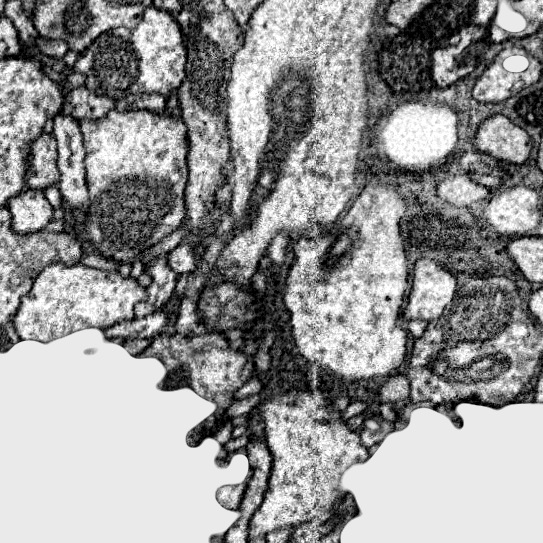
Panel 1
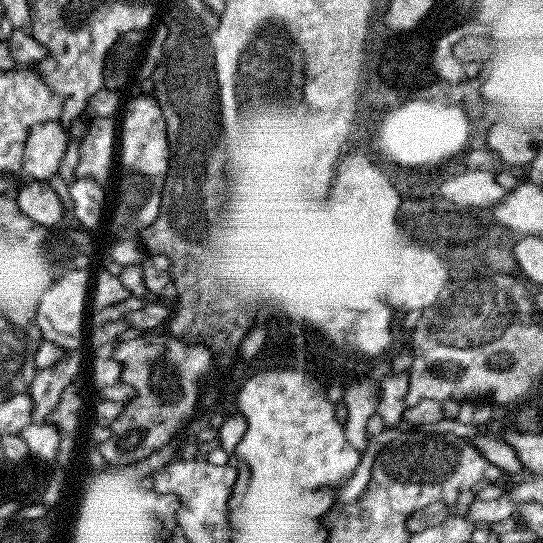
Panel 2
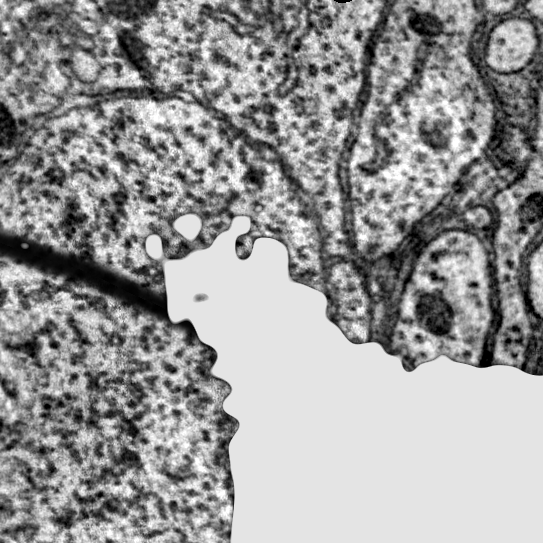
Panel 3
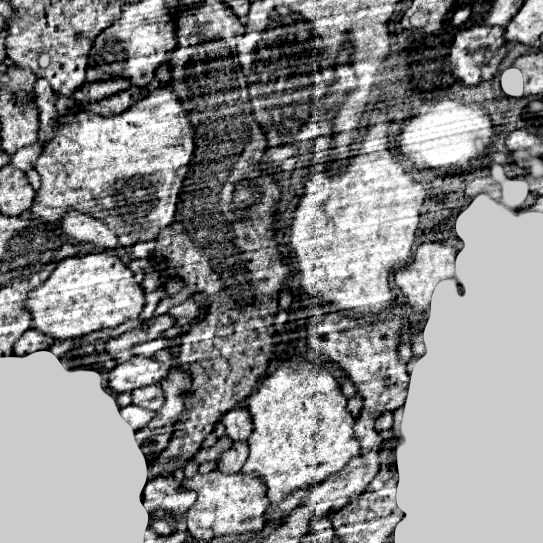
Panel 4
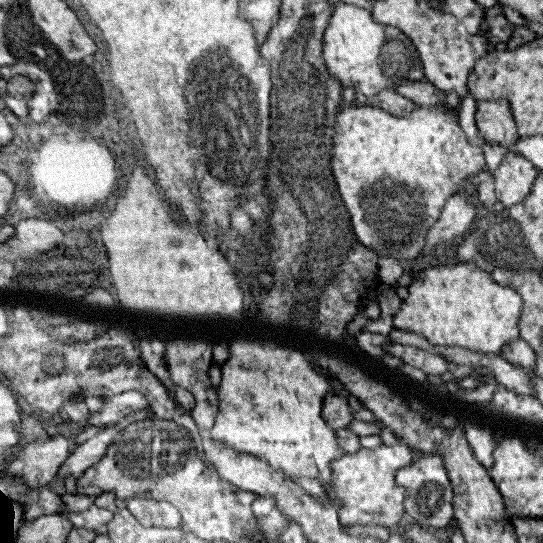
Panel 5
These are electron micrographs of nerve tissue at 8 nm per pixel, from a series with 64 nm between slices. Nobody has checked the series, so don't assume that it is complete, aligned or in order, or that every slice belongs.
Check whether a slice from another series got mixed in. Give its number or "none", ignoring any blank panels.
3

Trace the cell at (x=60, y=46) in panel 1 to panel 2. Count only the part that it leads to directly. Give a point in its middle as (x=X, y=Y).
(x=24, y=48)

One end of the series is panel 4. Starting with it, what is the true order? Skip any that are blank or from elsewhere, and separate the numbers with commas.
4, 5, 2, 1

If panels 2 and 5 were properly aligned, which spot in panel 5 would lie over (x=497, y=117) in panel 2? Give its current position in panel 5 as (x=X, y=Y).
(x=8, y=162)

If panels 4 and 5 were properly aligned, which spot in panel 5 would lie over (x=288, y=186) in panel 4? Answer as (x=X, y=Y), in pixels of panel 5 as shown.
(x=239, y=230)

